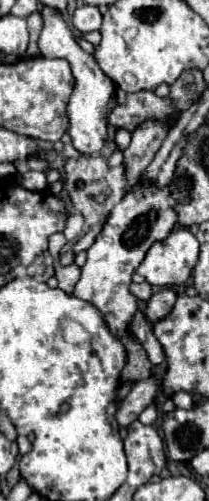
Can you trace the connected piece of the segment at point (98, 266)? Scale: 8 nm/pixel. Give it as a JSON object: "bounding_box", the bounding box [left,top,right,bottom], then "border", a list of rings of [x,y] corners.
{"bounding_box":[73,175,191,381],"border":[[[187,175],[173,179],[169,185],[161,187],[161,191],[153,191],[153,187],[141,187],[141,183],[145,183],[145,177],[141,177],[129,189],[129,193],[125,193],[125,197],[111,209],[101,233],[97,235],[95,243],[87,249],[87,263],[81,269],[81,279],[73,291],[75,297],[93,303],[103,313],[113,335],[117,335],[123,341],[129,353],[129,363],[121,371],[121,381],[141,381],[151,373],[151,363],[147,359],[145,349],[127,335],[131,317],[139,309],[137,297],[129,291],[131,275],[145,259],[149,247],[155,241],[165,239],[173,231],[177,223],[177,211],[175,211],[177,199],[179,203],[189,203],[189,191],[191,191],[191,179]]]}

